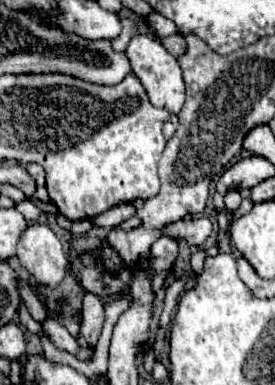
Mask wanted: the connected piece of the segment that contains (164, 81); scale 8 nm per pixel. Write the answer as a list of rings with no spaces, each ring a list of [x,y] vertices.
[[[140,34],[134,40],[130,40],[126,48],[126,56],[132,64],[132,72],[140,78],[142,86],[146,88],[150,102],[158,108],[168,110],[170,114],[178,114],[184,106],[186,100],[186,90],[184,90],[184,80],[182,80],[182,70],[176,62],[176,58],[150,34]]]

